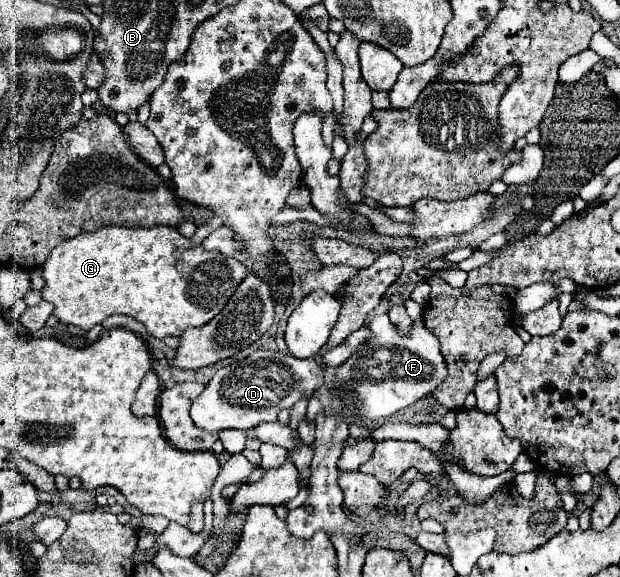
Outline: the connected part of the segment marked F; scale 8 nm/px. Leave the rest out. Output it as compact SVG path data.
M379 314L375 318L371 318L369 328L373 332L373 338L369 344L363 344L345 364L341 364L341 368L335 374L337 382L351 382L353 386L353 394L355 394L355 418L369 418L369 420L377 420L377 418L387 418L411 404L415 404L421 398L427 398L437 384L441 384L447 378L447 366L445 360L439 352L439 340L425 328L423 318L417 320L411 328L409 336L401 336L397 332L397 328L389 322L387 314Z

